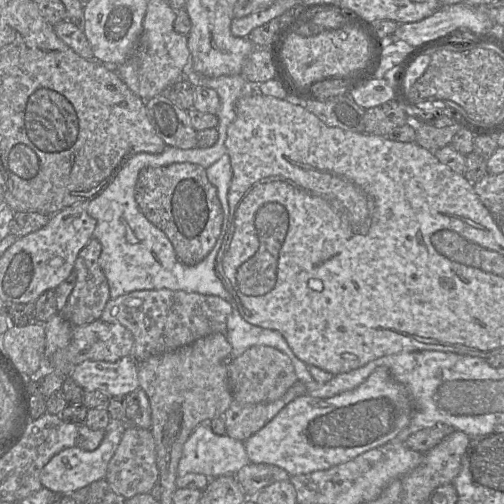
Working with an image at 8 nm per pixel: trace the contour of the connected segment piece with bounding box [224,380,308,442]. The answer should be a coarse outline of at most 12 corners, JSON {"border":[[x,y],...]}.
{"border":[[297,380],[281,398],[232,402],[226,434],[245,442],[287,404],[307,393]]}

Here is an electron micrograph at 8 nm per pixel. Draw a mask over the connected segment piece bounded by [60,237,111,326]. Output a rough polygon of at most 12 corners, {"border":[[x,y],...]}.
{"border":[[93,237],[74,263],[60,312],[73,326],[99,320],[111,298]]}

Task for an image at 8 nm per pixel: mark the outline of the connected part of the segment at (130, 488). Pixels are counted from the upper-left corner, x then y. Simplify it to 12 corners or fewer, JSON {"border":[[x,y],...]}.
{"border":[[128,425],[105,478],[129,499],[159,481],[150,429]]}

